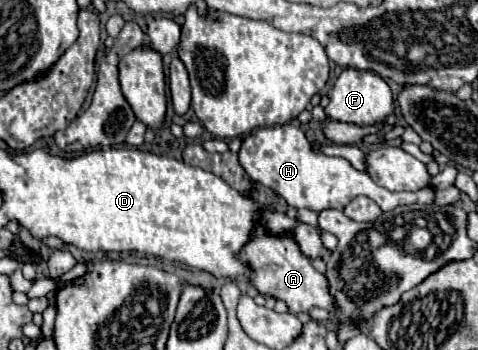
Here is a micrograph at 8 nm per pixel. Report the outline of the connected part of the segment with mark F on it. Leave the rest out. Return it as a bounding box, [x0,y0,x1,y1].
[324,69,394,125]

